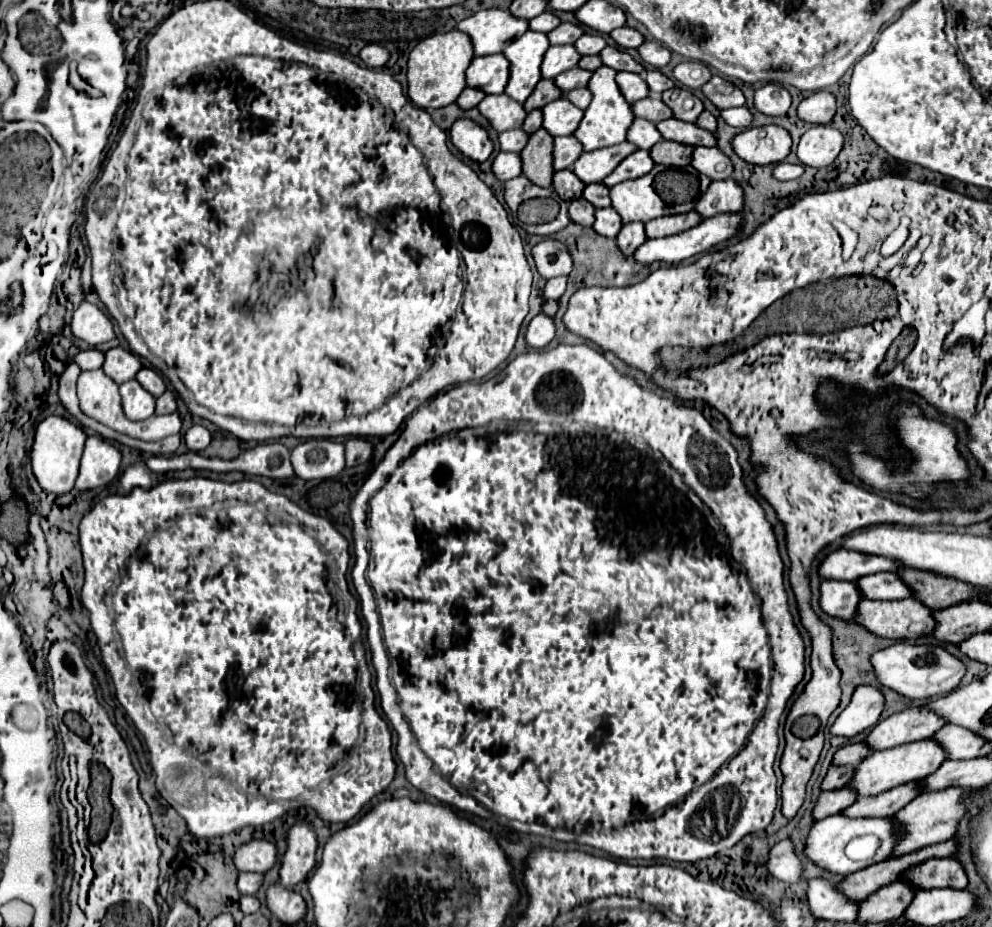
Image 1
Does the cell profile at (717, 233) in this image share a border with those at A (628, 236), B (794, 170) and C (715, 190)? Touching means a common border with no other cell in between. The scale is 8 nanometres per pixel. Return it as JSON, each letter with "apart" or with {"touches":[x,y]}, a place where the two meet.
{"A":{"touches":[638,247]},"B":"apart","C":{"touches":[722,212]}}

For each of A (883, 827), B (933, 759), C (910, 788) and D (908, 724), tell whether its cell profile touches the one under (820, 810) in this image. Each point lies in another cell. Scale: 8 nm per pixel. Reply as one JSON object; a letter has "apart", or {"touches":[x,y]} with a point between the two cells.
{"A":{"touches":[829,815]},"B":{"touches":[854,789]},"C":{"touches":[849,805]},"D":"apart"}

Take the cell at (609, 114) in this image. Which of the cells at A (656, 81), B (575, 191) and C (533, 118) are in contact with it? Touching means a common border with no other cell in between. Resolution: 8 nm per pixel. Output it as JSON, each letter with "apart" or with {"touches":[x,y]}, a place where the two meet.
{"A":"apart","B":"apart","C":"apart"}

